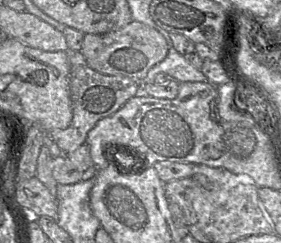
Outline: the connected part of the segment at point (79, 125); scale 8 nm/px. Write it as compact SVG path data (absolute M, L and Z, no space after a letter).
M69 49L67 56L73 119L66 129L55 129L49 132L64 155L86 143L88 132L99 120L116 113L130 98L137 96L140 92L139 82L131 78L106 75L93 70L81 51Z

